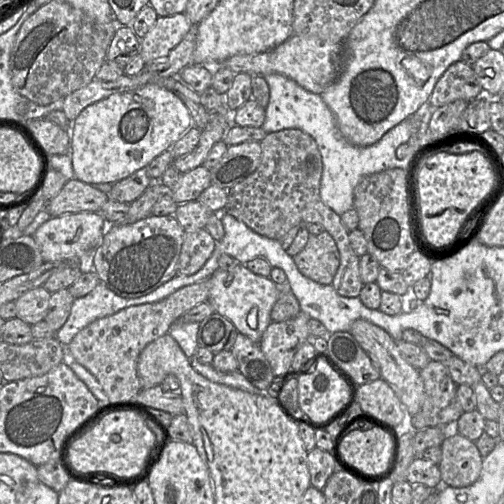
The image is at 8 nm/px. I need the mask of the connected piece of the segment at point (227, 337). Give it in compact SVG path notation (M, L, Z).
M215 312L199 324L198 348L206 348L214 355L223 350L231 350L237 334L238 331L233 323Z

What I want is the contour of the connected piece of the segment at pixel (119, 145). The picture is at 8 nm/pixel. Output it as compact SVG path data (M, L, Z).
M160 84L112 94L84 108L71 122L70 158L74 176L90 185L116 183L146 167L192 127L195 126L187 106Z

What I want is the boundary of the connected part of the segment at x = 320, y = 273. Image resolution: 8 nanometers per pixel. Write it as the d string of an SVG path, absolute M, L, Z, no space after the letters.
M325 230L318 235L310 234L304 248L293 259L305 277L322 285L332 284L340 265L337 244Z

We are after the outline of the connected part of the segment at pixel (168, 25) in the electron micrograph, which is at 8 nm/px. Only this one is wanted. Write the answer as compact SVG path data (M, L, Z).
M185 13L159 17L154 26L140 40L140 55L145 63L165 58L195 27Z

